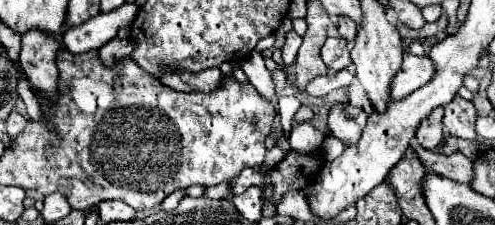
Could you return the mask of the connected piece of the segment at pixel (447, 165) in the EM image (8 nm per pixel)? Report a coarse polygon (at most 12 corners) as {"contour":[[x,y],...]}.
{"contour":[[412,144],[432,172],[460,184],[472,184],[472,162],[466,156],[424,150]]}

